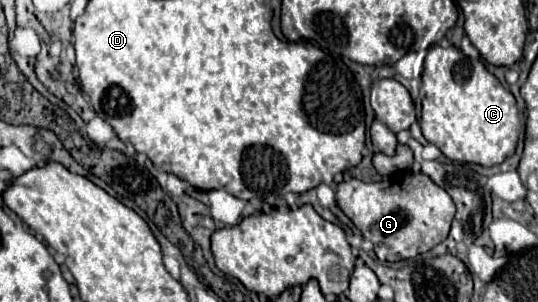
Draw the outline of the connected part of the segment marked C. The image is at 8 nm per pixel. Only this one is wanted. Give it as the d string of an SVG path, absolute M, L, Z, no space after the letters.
M433 45L425 57L421 85L423 137L437 145L447 159L491 167L515 153L519 135L515 97L501 87L499 79L479 59L467 59L457 47L443 49L441 45Z

